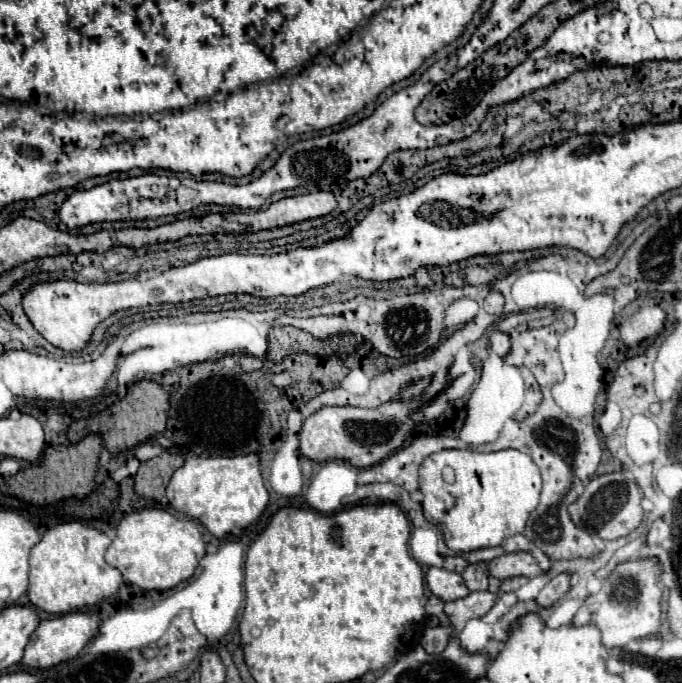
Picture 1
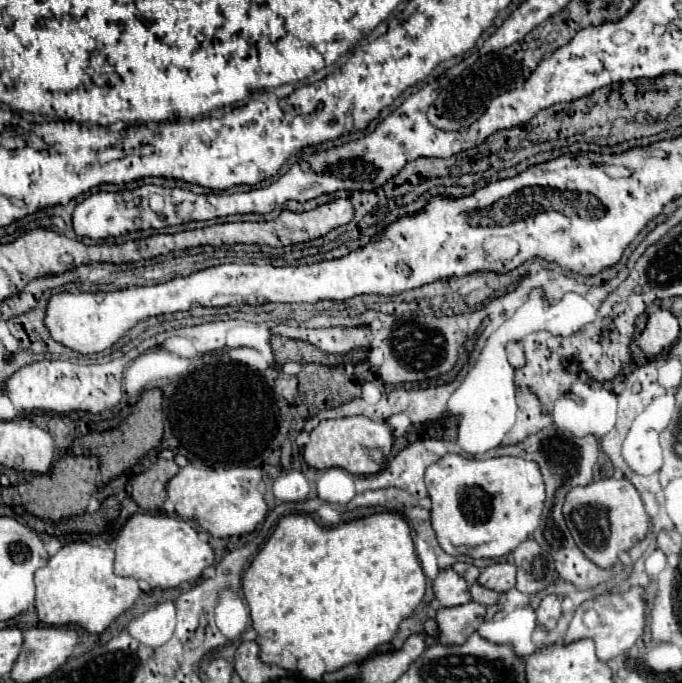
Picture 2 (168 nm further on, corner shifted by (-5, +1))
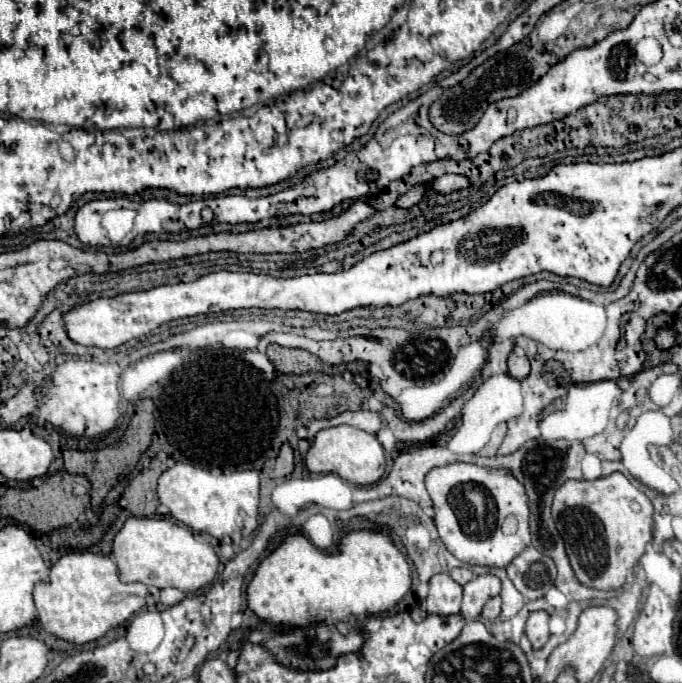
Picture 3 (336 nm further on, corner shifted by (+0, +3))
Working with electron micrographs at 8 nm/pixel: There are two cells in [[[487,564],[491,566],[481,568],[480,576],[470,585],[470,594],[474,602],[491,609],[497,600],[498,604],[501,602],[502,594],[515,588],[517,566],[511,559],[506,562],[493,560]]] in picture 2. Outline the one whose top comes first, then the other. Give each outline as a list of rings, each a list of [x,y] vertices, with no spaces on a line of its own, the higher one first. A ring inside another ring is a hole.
[[[508,559],[506,562],[501,560],[493,560],[487,564],[487,568],[481,568],[480,576],[477,577],[476,582],[481,586],[486,586],[495,592],[504,594],[515,588],[517,577],[517,566],[514,561]]]
[[[473,582],[473,584],[470,585],[470,594],[474,602],[485,605],[489,609],[493,608],[492,604],[495,604],[497,600],[499,600],[498,604],[502,600],[502,594],[486,588],[486,586],[481,586],[478,582]]]

